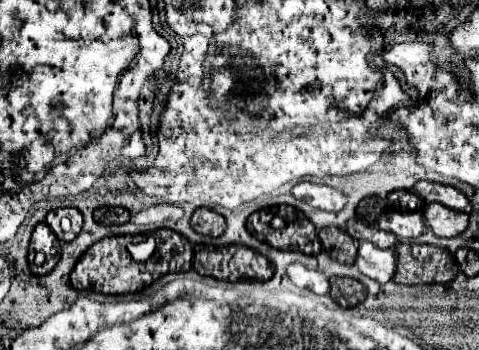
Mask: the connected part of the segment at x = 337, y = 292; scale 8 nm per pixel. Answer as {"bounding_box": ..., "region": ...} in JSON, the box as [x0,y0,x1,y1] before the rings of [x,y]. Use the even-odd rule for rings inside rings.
{"bounding_box":[330,277,362,307],"region":[[[330,277],[330,297],[342,307],[354,307],[362,299],[360,279],[352,277]]]}

